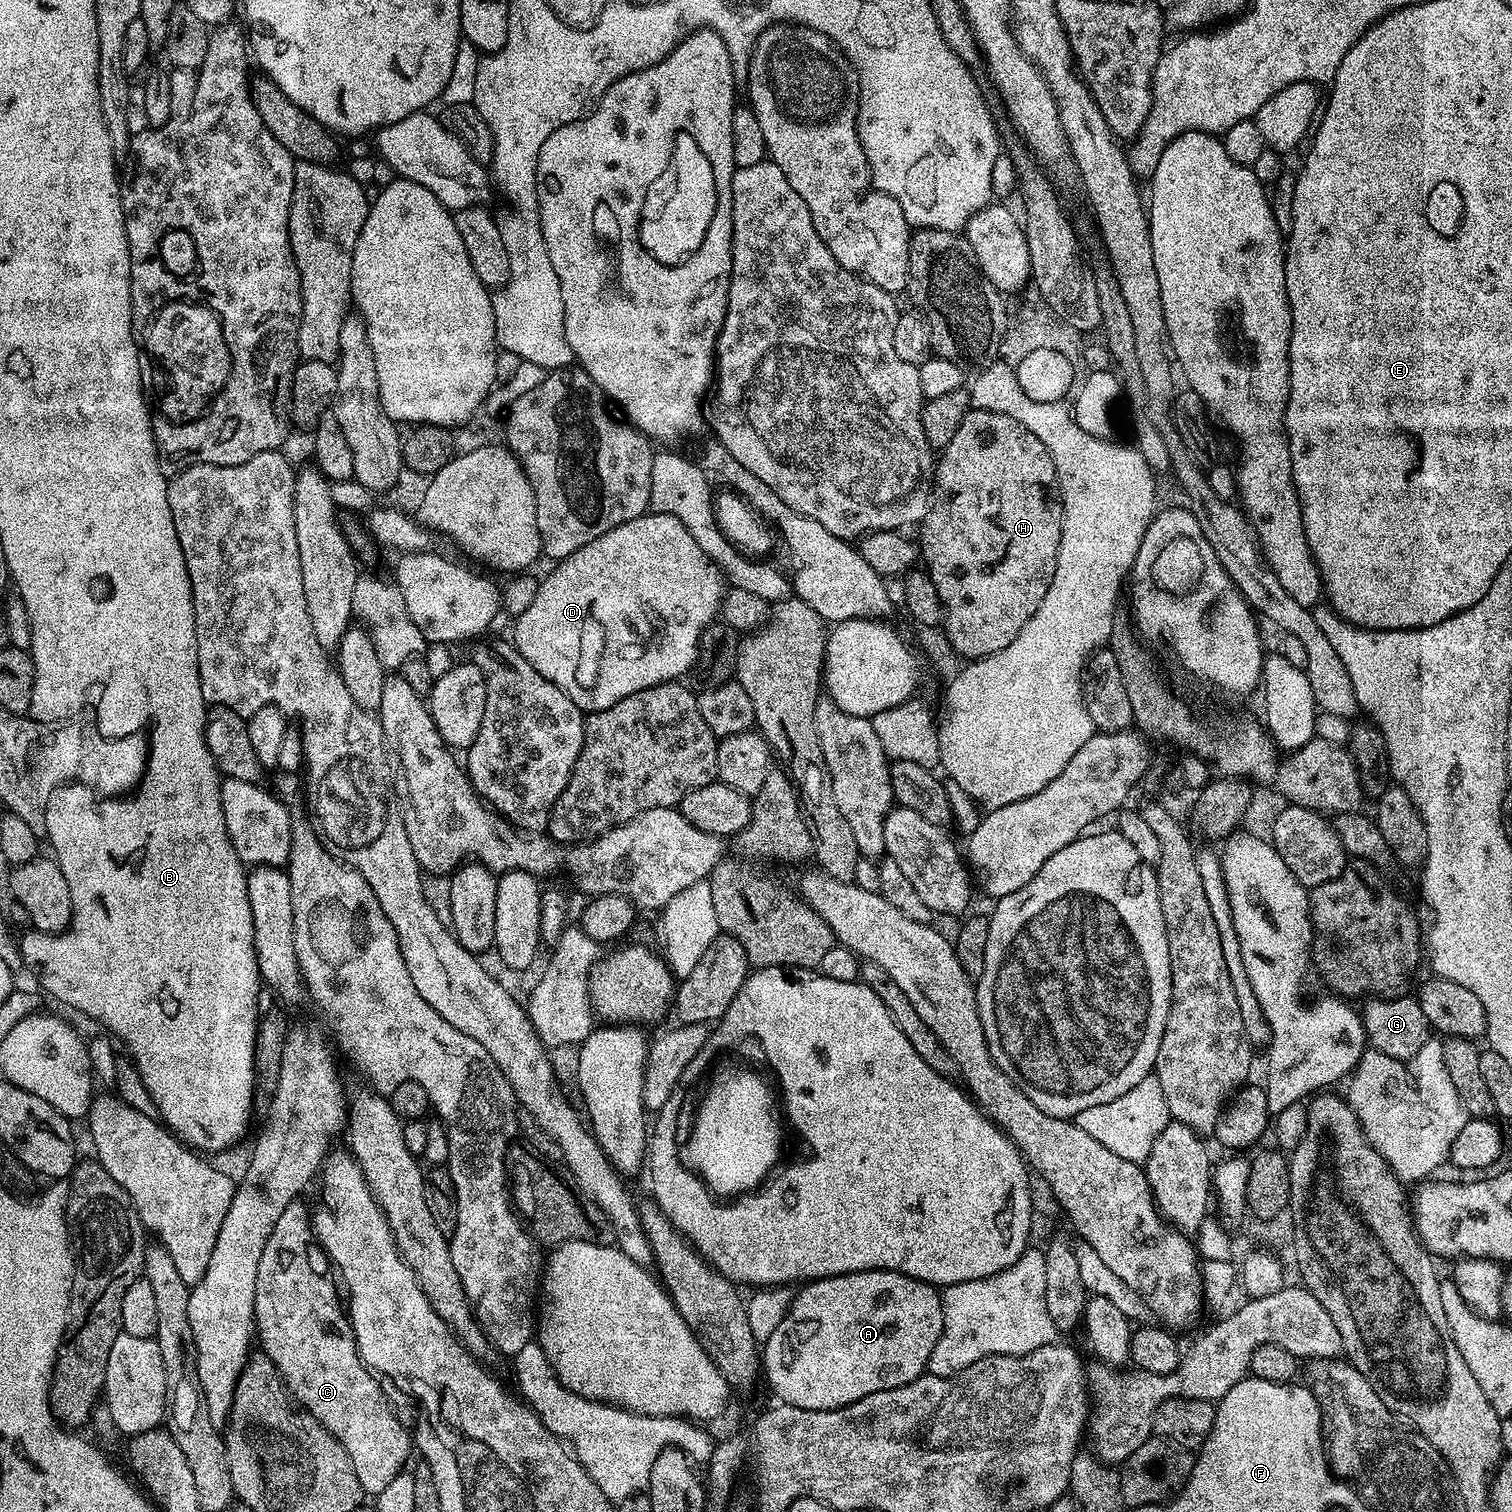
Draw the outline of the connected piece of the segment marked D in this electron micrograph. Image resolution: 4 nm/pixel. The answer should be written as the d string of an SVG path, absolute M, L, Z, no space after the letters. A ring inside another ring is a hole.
M653 511L630 522L622 522L622 526L614 526L614 530L606 530L606 534L594 538L594 542L586 542L582 550L574 550L574 554L559 561L553 568L556 569L548 577L540 580L538 594L534 594L534 602L530 602L530 606L522 610L520 616L515 617L516 629L513 630L512 636L510 635L510 640L515 644L518 654L522 654L522 658L526 658L526 662L530 662L530 666L534 666L538 674L542 674L542 678L554 682L554 686L558 686L558 690L565 692L585 714L606 710L614 706L614 702L622 702L622 698L630 698L630 694L638 694L638 690L646 690L650 686L658 686L671 680L679 681L687 677L696 665L702 634L707 630L708 625L721 615L721 604L726 591L723 572L709 556L702 554L702 546L694 542L690 530L686 530L686 526L678 522L678 518L668 513Z

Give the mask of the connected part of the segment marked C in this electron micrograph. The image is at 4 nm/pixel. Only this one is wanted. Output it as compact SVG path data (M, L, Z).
M303 1199L295 1200L290 1206L286 1206L286 1210L282 1214L282 1218L278 1218L278 1226L274 1226L274 1230L270 1234L270 1238L266 1242L266 1250L262 1254L262 1262L258 1266L258 1278L256 1279L256 1332L258 1333L258 1344L260 1344L265 1355L272 1359L272 1365L280 1372L281 1378L284 1380L289 1392L292 1393L297 1404L304 1408L312 1415L319 1424L324 1427L330 1434L334 1434L334 1438L338 1438L338 1442L342 1442L342 1446L346 1450L346 1454L350 1454L350 1462L354 1462L354 1474L358 1474L358 1478L362 1482L362 1490L369 1497L376 1497L379 1492L386 1490L386 1486L390 1483L399 1472L405 1471L408 1455L412 1452L412 1440L408 1437L408 1432L404 1429L404 1424L398 1417L392 1413L392 1408L388 1405L388 1400L384 1397L384 1392L380 1389L381 1381L377 1379L371 1368L367 1368L362 1362L362 1358L356 1349L356 1339L352 1333L352 1321L348 1319L345 1309L342 1307L342 1296L336 1293L337 1281L328 1277L328 1268L330 1269L330 1261L324 1249L320 1247L312 1230L312 1217L310 1208L304 1205Z

